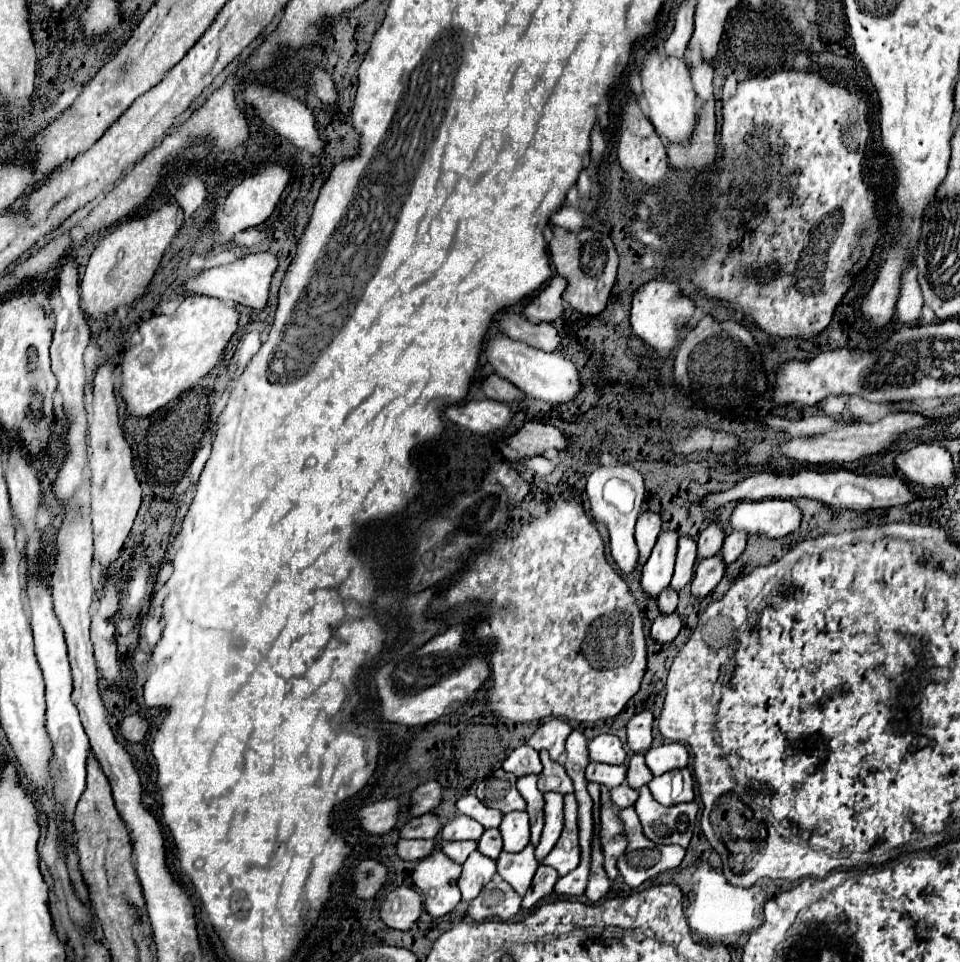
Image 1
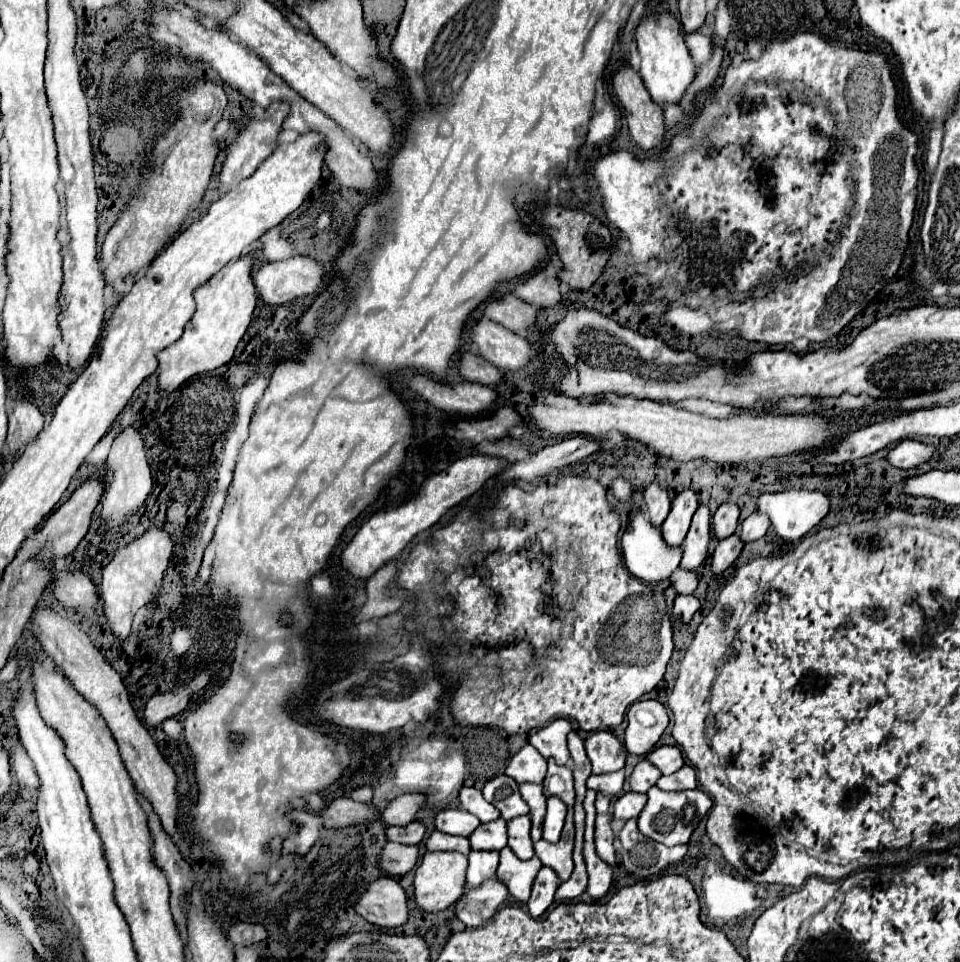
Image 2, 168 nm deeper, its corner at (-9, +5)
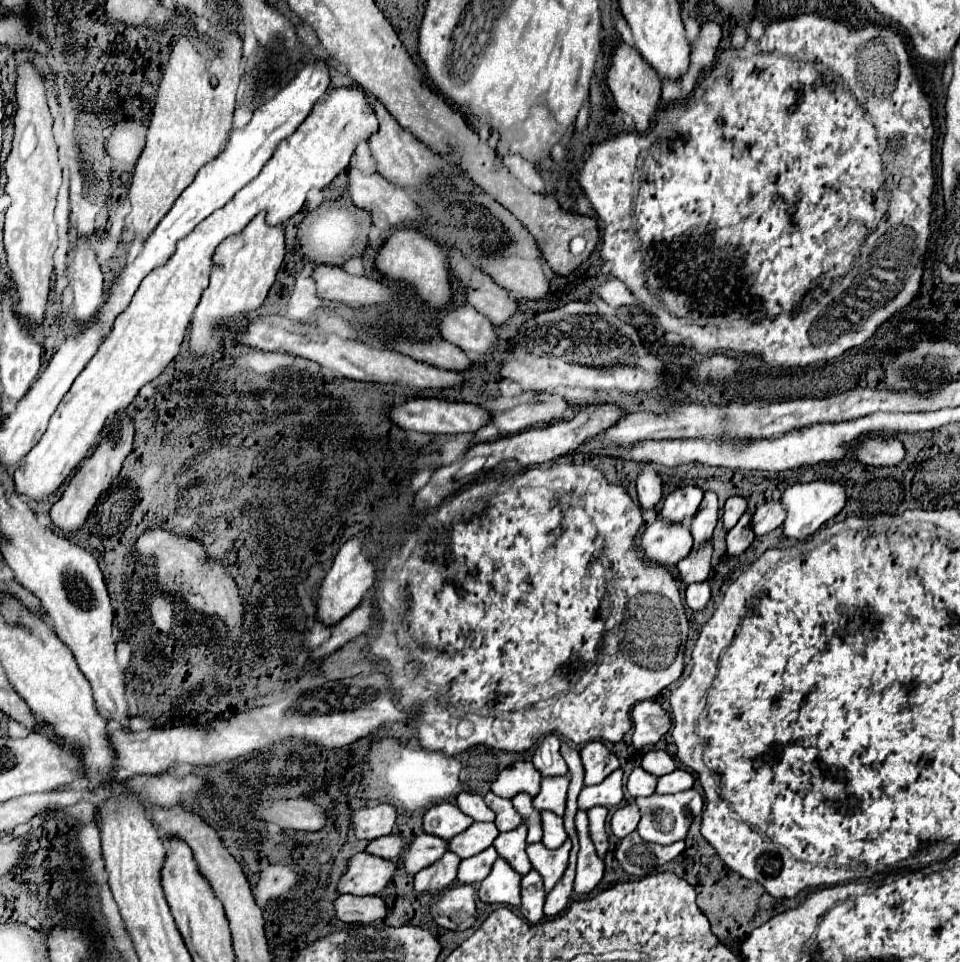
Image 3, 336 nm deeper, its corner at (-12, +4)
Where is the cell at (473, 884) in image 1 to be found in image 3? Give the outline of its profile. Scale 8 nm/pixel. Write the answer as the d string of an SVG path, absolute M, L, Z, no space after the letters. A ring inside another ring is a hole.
M487 847L485 851L481 851L479 855L475 857L469 857L469 859L463 859L461 865L459 865L459 875L457 875L457 881L459 883L481 883L481 879L485 879L497 859L497 851L495 847Z

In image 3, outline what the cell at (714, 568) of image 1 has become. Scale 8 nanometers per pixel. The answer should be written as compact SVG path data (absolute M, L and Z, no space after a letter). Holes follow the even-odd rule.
M747 511L739 523L727 533L727 553L731 557L737 557L741 555L751 543L753 543L755 535L753 535L753 529L751 529L751 513Z

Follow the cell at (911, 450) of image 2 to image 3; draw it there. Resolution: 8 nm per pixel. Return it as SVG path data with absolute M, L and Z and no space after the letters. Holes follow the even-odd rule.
M867 437L859 443L857 459L865 465L873 467L895 467L905 459L905 445L897 439L881 439L881 437Z

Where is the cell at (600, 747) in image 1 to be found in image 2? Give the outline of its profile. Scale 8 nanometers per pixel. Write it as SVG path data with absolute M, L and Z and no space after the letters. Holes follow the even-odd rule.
M592 732L586 740L586 754L592 762L592 774L608 774L624 768L626 752L612 732Z

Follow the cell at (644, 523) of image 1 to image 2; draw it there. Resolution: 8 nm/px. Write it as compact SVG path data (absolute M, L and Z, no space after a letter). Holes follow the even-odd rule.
M652 482L644 488L644 502L646 502L646 508L648 508L648 518L654 526L660 526L666 516L668 516L668 510L670 510L670 498L668 498L668 492Z

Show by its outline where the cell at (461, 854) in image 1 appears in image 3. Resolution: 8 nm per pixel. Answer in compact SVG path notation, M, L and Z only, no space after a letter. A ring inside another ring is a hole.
M423 833L419 837L415 837L407 851L401 855L403 859L403 867L407 873L417 873L425 867L429 867L431 863L435 863L437 859L443 857L443 853L449 851L449 841L437 837L437 835L429 835L429 833Z

